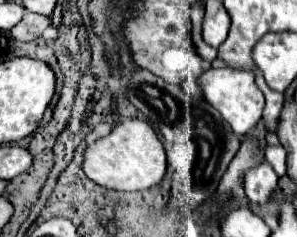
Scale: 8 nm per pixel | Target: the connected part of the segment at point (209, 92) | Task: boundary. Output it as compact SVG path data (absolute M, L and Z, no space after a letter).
M210 68L208 72L204 72L198 78L198 86L200 86L206 102L212 104L222 114L222 118L230 124L230 128L236 136L244 136L246 132L250 132L262 118L264 96L258 90L252 72L234 70L234 68Z

